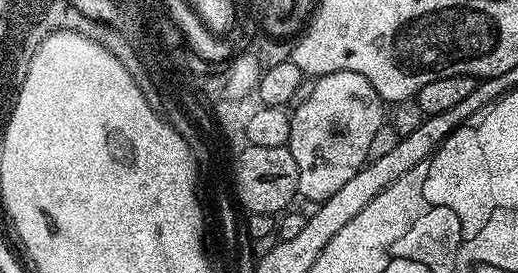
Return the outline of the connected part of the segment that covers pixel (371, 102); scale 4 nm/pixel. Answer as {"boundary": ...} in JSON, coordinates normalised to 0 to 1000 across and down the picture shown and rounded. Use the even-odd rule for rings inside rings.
{"boundary":[[[649,260],[612,286],[602,348],[560,414],[556,542],[564,582],[571,582],[575,722],[604,744],[641,729],[707,601],[718,505],[747,429],[747,388],[703,275],[687,275],[687,260]]]}

